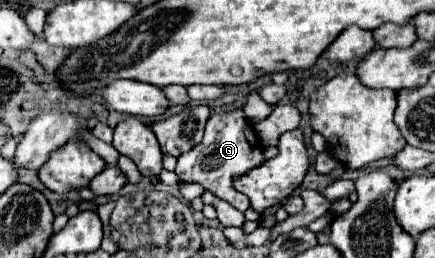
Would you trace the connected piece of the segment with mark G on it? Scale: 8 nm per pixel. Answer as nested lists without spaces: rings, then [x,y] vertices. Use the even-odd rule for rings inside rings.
[[[240,107],[234,111],[210,115],[202,143],[198,143],[194,149],[190,149],[188,153],[182,153],[178,157],[176,175],[180,177],[180,183],[200,183],[204,189],[208,189],[216,197],[228,201],[238,211],[246,211],[250,207],[248,199],[232,187],[232,177],[240,175],[240,173],[248,173],[250,169],[258,167],[262,161],[264,161],[262,145],[260,145],[256,133],[252,131],[250,123],[246,121],[244,109]]]

